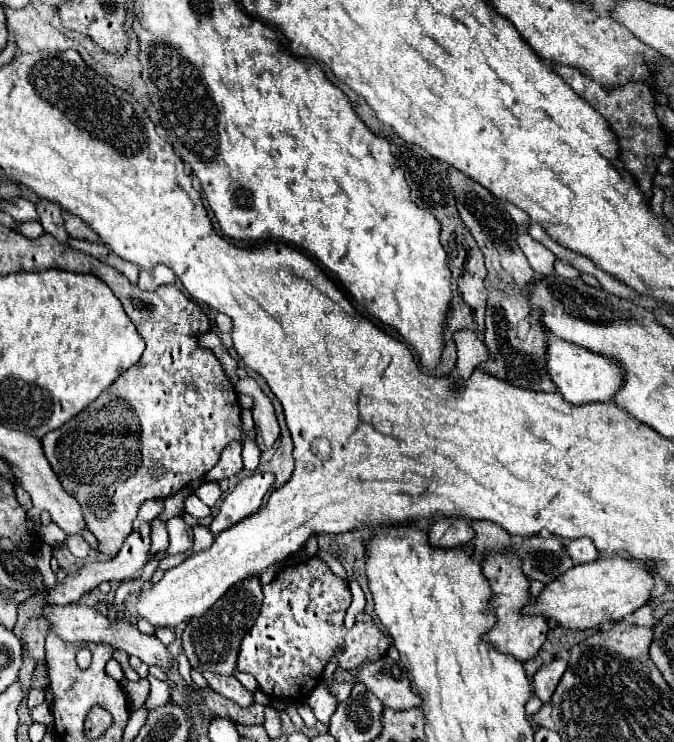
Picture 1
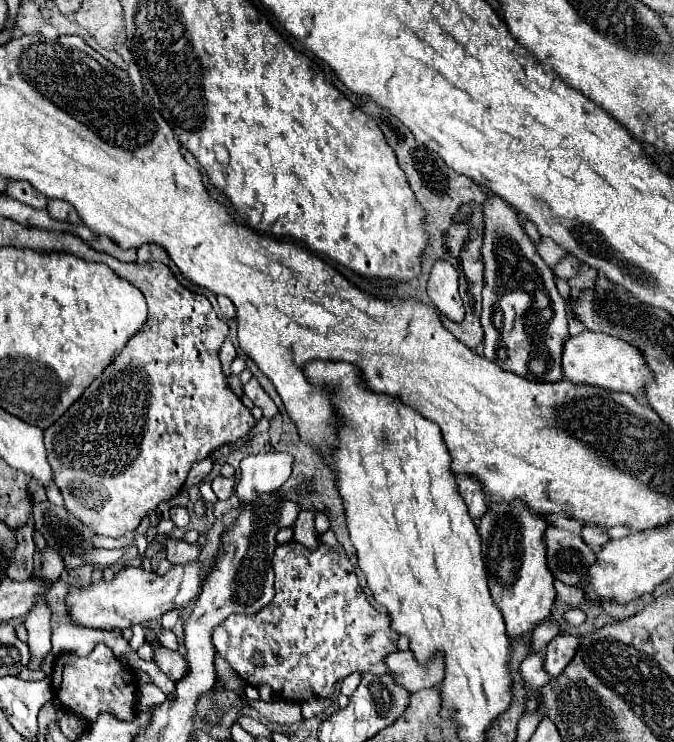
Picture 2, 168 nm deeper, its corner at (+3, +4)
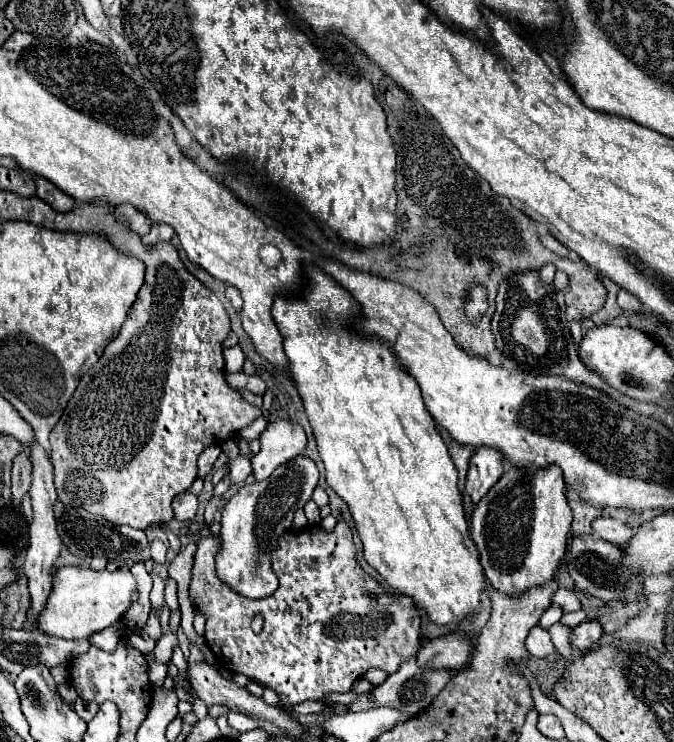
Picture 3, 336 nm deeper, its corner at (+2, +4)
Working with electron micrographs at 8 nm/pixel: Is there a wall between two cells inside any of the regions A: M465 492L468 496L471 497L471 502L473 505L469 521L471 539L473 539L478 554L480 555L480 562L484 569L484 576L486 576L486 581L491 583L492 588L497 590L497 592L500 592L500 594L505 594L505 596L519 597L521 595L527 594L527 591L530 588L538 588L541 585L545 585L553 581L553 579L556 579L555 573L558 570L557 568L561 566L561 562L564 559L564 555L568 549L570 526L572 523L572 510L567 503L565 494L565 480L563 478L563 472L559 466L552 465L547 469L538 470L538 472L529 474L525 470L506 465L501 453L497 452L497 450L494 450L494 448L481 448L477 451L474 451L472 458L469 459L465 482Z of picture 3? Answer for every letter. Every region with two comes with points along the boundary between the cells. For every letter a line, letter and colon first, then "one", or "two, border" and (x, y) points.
A: two, border (505, 464), (499, 479), (473, 506)

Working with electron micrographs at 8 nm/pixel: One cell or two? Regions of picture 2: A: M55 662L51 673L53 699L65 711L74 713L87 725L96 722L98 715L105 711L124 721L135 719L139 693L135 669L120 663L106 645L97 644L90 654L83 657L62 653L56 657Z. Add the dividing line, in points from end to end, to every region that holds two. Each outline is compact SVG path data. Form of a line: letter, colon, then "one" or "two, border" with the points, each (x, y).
A: one

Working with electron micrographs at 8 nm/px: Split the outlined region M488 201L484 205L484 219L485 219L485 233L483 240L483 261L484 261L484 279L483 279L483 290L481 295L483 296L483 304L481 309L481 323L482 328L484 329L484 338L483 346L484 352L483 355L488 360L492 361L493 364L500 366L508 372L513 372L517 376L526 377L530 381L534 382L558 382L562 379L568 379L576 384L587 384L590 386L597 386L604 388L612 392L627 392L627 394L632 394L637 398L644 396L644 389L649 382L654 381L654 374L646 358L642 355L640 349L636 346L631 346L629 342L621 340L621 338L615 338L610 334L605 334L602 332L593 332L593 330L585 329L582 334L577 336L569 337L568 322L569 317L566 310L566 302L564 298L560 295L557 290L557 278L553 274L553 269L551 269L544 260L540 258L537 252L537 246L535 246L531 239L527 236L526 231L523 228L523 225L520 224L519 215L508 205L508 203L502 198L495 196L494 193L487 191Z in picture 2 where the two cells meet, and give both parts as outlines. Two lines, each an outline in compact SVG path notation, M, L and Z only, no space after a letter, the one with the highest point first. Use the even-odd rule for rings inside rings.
M487 191L488 201L484 205L485 233L483 240L484 279L481 323L484 329L483 355L493 364L517 376L534 382L558 382L564 379L562 354L568 341L569 317L566 302L557 290L557 278L544 260L540 258L531 239L527 236L519 215L502 198Z
M585 329L582 334L568 337L562 354L564 379L576 384L597 386L612 392L627 392L637 398L654 381L654 374L640 349L610 334Z

